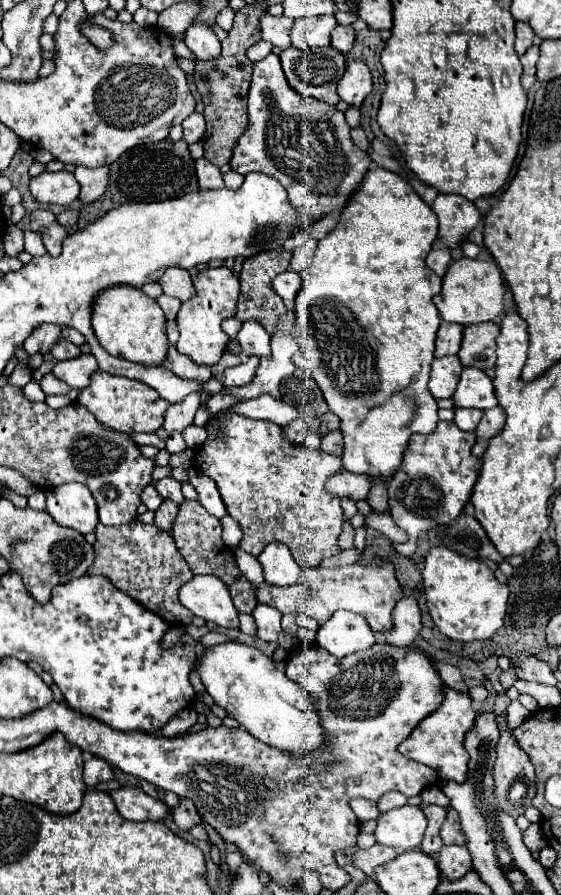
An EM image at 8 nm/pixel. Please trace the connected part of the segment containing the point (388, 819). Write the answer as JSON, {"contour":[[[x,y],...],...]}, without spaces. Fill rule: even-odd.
{"contour":[[[407,805],[407,807],[399,807],[383,813],[377,819],[375,837],[377,837],[377,843],[389,845],[395,851],[405,853],[421,845],[425,827],[427,827],[427,819],[421,807]]]}

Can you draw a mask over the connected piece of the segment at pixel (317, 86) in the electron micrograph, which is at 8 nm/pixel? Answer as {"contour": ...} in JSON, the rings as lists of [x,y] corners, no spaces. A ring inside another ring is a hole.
{"contour":[[[289,47],[281,53],[281,63],[283,71],[287,77],[287,83],[303,97],[313,97],[319,101],[325,101],[327,105],[337,105],[337,81],[345,73],[345,59],[343,55],[333,49],[333,47],[323,47],[323,49],[311,49],[311,51],[301,51],[295,47]]]}

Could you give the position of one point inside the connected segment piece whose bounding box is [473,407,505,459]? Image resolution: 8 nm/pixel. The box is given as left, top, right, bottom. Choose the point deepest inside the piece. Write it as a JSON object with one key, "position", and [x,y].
{"position":[491,423]}

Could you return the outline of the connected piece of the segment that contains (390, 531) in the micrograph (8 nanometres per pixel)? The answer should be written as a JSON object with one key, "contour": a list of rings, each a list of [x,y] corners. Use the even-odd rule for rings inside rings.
{"contour":[[[373,511],[373,513],[365,519],[365,525],[377,529],[377,531],[383,533],[385,537],[389,537],[393,543],[405,543],[405,541],[407,541],[405,531],[401,531],[401,527],[397,527],[397,525],[391,521],[391,515],[387,515],[387,513],[375,513],[375,511]]]}

